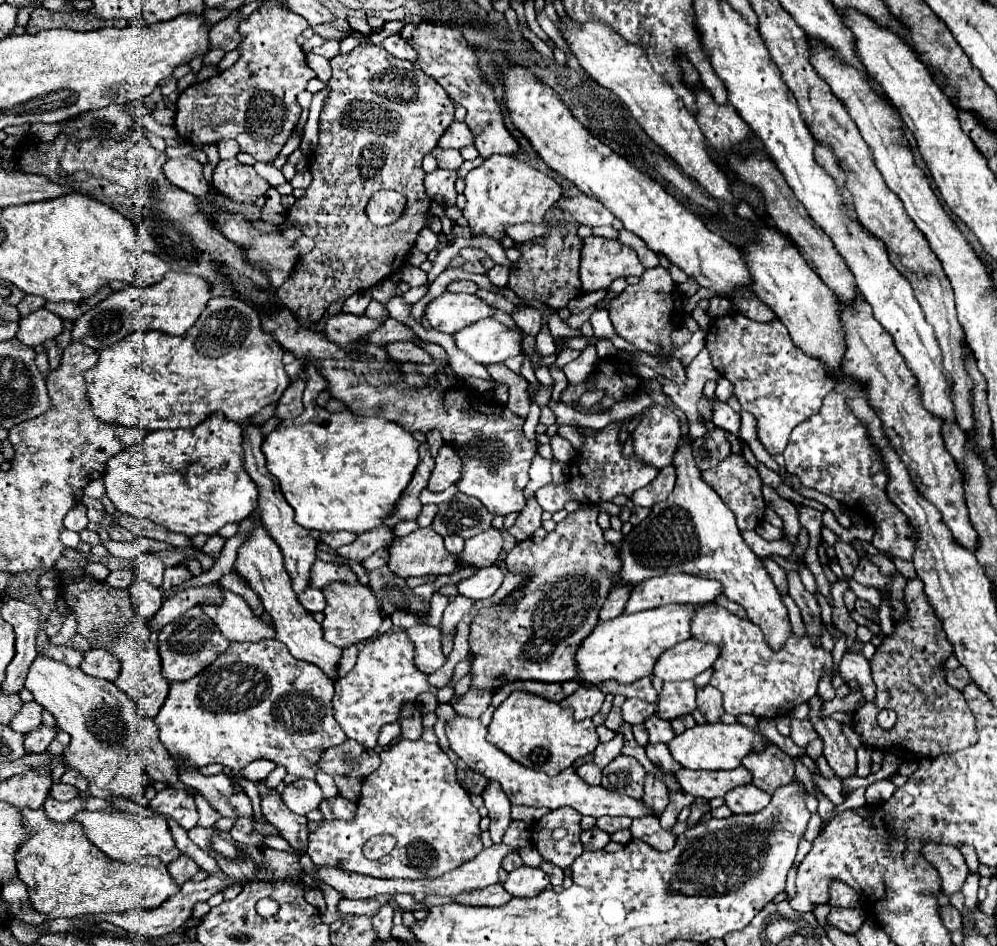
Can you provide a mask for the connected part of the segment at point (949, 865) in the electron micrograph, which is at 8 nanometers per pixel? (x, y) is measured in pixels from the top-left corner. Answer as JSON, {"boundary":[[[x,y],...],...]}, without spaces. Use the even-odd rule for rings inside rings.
{"boundary":[[[925,842],[921,848],[921,856],[927,858],[927,862],[931,862],[935,866],[935,870],[939,870],[945,896],[961,890],[961,886],[969,874],[969,868],[965,864],[963,854],[955,846]]]}

